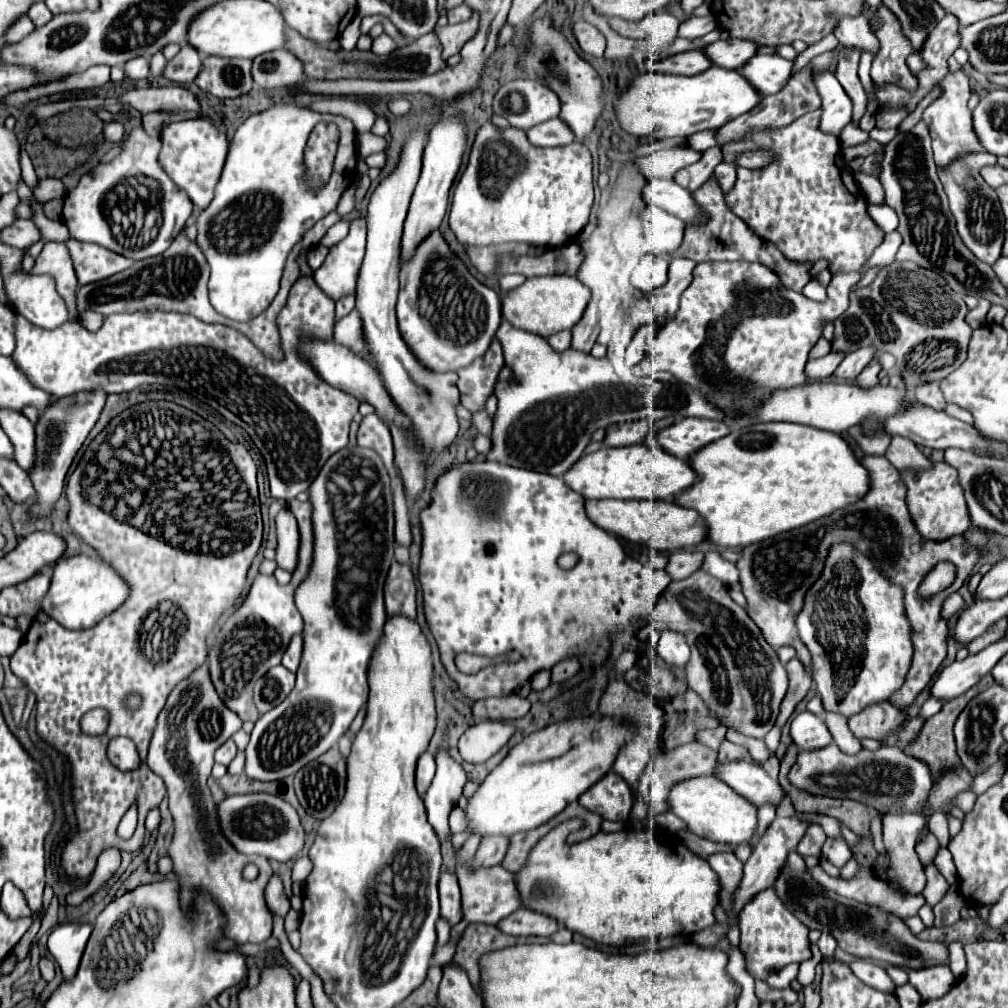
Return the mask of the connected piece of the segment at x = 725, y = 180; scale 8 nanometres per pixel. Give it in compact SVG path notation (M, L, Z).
M722 162L722 164L716 166L714 176L718 178L722 190L728 192L728 190L734 186L734 182L736 182L736 166L732 166L732 164L728 164L728 162Z

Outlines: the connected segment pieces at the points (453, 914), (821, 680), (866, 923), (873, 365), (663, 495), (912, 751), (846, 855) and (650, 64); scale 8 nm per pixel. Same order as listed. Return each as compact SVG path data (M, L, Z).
M442 872L438 890L440 890L440 914L450 924L460 922L460 888L456 874Z
M836 542L828 550L828 562L824 562L820 578L816 578L804 596L804 606L796 616L796 628L800 640L812 654L812 678L826 710L850 718L872 702L888 700L904 684L912 664L912 628L904 614L904 590L882 578L874 562L852 544Z
M796 852L788 854L788 862L782 866L772 888L776 888L776 894L784 906L788 906L788 910L800 918L800 922L804 922L810 930L832 934L838 946L856 958L884 960L904 970L922 970L950 964L946 946L918 940L898 916L886 914L878 908L844 908L844 896L822 888L808 872L804 858Z
M872 360L864 370L862 370L862 374L856 378L856 384L860 386L860 388L872 388L872 386L876 386L880 380L878 380L878 372L880 372L880 364L876 362L876 360Z
M632 444L624 448L600 448L598 452L582 456L576 466L564 472L562 480L586 500L600 498L646 498L646 500L674 500L676 494L696 482L698 474L686 460L674 458L664 450L648 444Z
M984 678L984 680L980 680L976 686L972 686L972 690L968 690L968 692L964 692L964 694L960 694L960 696L948 700L948 702L944 702L944 704L942 704L942 710L940 710L938 714L934 714L934 716L926 718L926 720L924 720L924 726L922 726L922 730L920 730L920 734L918 734L912 742L908 742L906 752L908 752L910 756L916 756L916 758L924 760L924 762L932 768L934 780L938 778L938 774L940 774L942 770L954 768L954 766L960 764L958 754L956 754L956 742L954 742L952 726L954 726L958 714L964 710L964 706L966 706L976 694L980 694L980 692L982 692L984 688L988 688L988 686L990 686L990 684L986 684L986 678Z
M842 836L840 838L826 838L826 842L822 846L822 854L838 868L842 868L852 858L852 850Z
M690 50L682 54L674 54L664 60L646 60L640 66L640 72L654 70L654 72L664 72L664 74L682 74L682 76L692 76L700 74L706 68L710 68L710 60L702 50Z

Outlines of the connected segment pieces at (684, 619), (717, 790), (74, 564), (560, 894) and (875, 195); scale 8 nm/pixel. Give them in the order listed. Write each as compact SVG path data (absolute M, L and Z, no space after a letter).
M698 570L686 580L672 582L662 592L652 618L654 630L674 630L686 636L692 650L686 682L716 714L718 722L762 740L776 722L788 678L776 650L764 640L762 630L746 610L730 598L726 584Z
M712 774L686 778L674 784L668 792L666 802L670 810L678 818L682 818L694 834L714 842L726 842L726 844L738 846L748 842L756 830L756 806L750 804L740 794L736 794L726 782L722 782Z
M76 554L70 558L60 558L54 566L54 576L48 594L40 600L40 612L56 620L64 628L84 630L96 626L104 616L114 612L128 596L128 584L118 576L118 572L88 554Z
M568 820L548 832L528 854L524 870L516 872L516 886L520 890L520 902L524 908L536 910L556 918L562 928L582 934L598 944L626 946L632 942L644 942L644 938L666 938L666 936L688 936L700 932L716 922L714 906L720 890L716 872L708 862L694 852L690 852L676 836L656 836L652 838L644 830L620 830L620 832L600 832L596 838L576 842L568 846L562 842L570 832L580 828L580 820Z
M858 174L856 184L860 186L860 192L864 194L864 198L868 198L868 202L872 202L872 204L882 204L884 202L882 184L880 184L878 178L872 178L868 174Z

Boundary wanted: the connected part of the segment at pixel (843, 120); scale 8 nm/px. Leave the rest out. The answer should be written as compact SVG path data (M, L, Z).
M816 70L816 74L812 76L816 78L816 90L820 90L822 98L820 128L840 138L844 126L852 118L852 102L832 70Z

